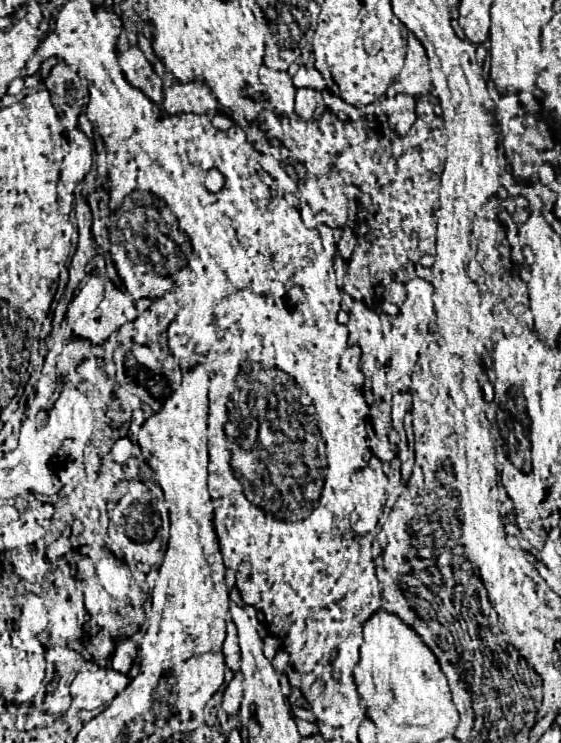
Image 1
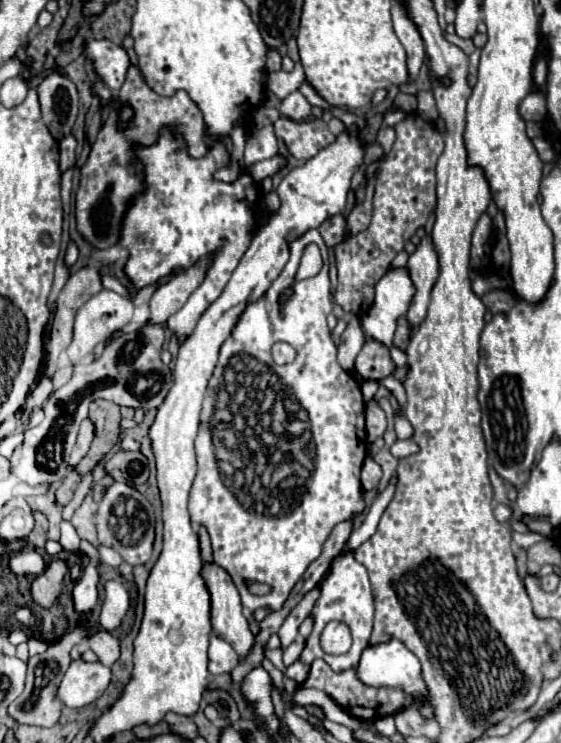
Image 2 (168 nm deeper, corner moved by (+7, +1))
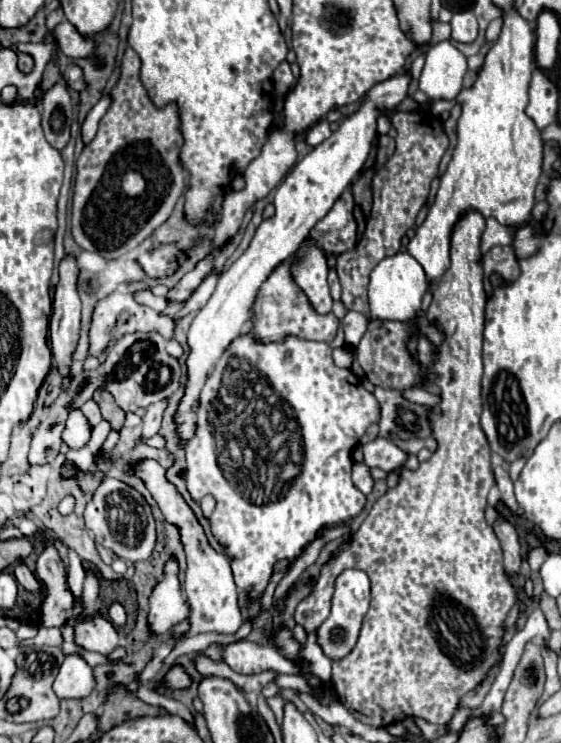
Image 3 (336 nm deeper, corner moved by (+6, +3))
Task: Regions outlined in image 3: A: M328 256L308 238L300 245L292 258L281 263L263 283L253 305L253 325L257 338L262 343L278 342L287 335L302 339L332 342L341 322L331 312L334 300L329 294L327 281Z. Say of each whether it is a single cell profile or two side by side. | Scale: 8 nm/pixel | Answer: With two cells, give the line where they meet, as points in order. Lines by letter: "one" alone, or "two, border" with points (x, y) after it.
A: two, border (292, 258), (289, 262), (289, 276), (293, 284), (319, 314), (330, 312)

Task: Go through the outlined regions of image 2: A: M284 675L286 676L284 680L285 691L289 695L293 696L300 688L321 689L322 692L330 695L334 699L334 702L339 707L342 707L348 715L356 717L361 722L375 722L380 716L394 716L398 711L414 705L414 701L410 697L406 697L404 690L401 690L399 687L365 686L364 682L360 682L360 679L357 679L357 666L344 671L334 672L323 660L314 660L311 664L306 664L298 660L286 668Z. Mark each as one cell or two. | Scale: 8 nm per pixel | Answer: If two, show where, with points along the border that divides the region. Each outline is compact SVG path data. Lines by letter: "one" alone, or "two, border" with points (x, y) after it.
A: two, border (311, 664), (308, 675), (302, 682), (286, 678)

